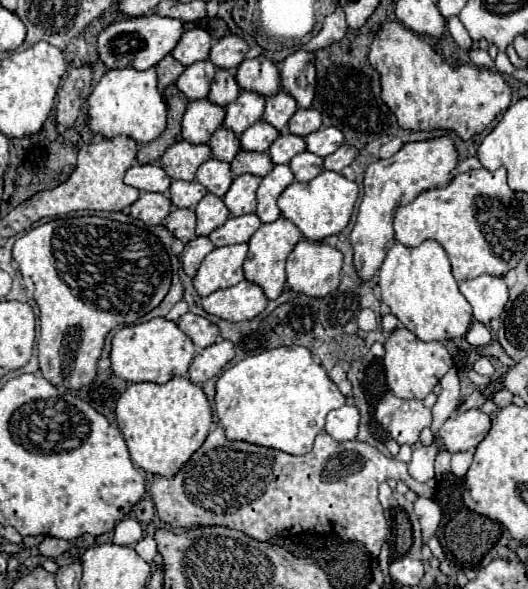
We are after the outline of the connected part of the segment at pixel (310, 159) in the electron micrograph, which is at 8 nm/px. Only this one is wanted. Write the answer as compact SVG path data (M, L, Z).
M310 151L298 153L290 161L290 169L292 169L296 181L310 181L324 169L324 157L318 157L318 155L310 153Z

